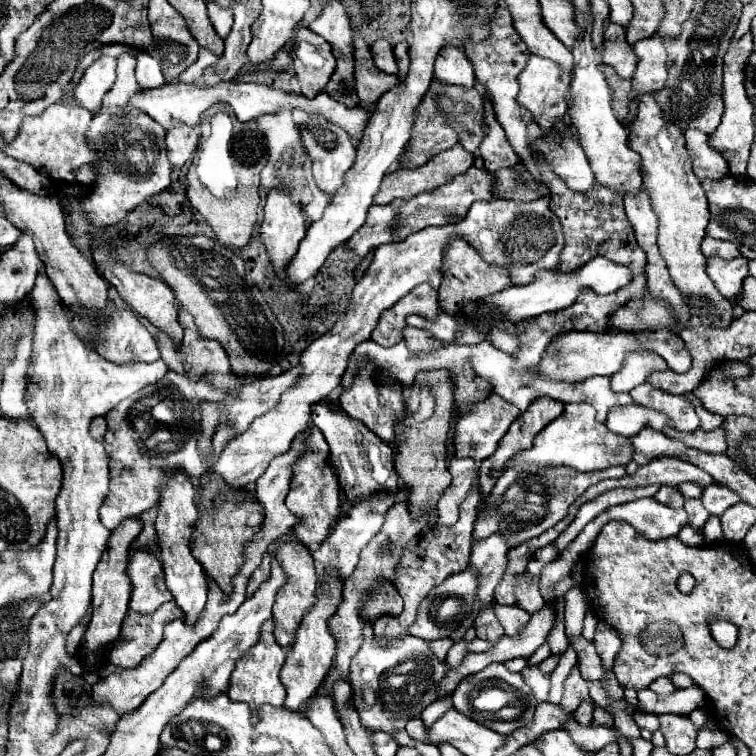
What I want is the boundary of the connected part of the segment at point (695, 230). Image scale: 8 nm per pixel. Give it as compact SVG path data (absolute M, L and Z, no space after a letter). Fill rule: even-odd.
M642 93L636 97L636 101L638 101L638 111L630 123L628 145L632 151L636 151L642 157L642 181L652 199L654 213L660 219L658 227L660 255L668 265L674 285L682 291L684 297L700 295L712 301L710 313L708 315L702 313L700 321L704 325L728 327L734 319L734 307L724 295L718 293L718 289L704 271L706 257L700 251L700 243L706 235L704 229L708 225L708 201L700 185L700 179L692 171L692 161L684 145L682 129L674 127L674 123L670 123L664 117L662 107L658 107L658 101L654 99L652 93Z

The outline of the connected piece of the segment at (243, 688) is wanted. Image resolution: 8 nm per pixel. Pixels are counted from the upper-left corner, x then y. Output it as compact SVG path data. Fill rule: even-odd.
M270 619L262 625L262 635L260 635L260 641L256 643L256 647L246 651L246 655L236 663L234 675L230 677L230 689L228 689L230 701L244 701L254 709L262 703L282 707L284 697L286 697L286 691L280 683L280 669L284 665L284 659L286 659L286 651L276 643L274 621Z

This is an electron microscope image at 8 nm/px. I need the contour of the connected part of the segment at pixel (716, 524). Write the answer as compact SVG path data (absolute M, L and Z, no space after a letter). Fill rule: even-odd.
M710 515L710 517L708 517L708 521L706 521L706 525L702 527L702 533L704 533L704 537L706 537L706 541L708 541L708 543L716 543L716 541L720 541L720 539L722 539L720 519L718 519L718 517L714 517L714 515Z

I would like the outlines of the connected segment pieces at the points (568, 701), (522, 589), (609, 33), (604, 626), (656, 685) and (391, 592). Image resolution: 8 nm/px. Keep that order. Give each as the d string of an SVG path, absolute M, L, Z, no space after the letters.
M572 667L568 679L566 679L566 687L564 687L564 699L562 699L562 707L566 711L576 711L580 699L590 699L588 697L588 683L580 677L580 671L576 667Z
M522 575L518 579L516 599L518 599L518 607L522 607L524 611L528 611L530 615L538 613L544 607L544 599L542 599L542 595L538 591L538 583L532 581L528 575Z
M610 23L604 31L604 47L600 55L602 55L602 63L614 67L614 71L620 77L632 79L636 67L636 55L632 47L626 43L626 29Z
M600 621L600 623L596 625L594 645L596 645L596 651L598 651L600 659L602 659L604 669L610 671L610 669L614 667L614 661L616 661L616 655L618 655L620 647L622 647L620 635L618 635L612 627L608 627L608 623Z
M660 677L660 679L652 681L652 683L650 683L650 689L652 689L654 693L672 693L672 691L676 691L676 689L672 687L672 683L670 683L668 677Z
M382 583L374 591L370 591L360 611L366 623L374 623L378 617L384 617L384 615L396 617L398 613L402 613L402 597L390 583Z

